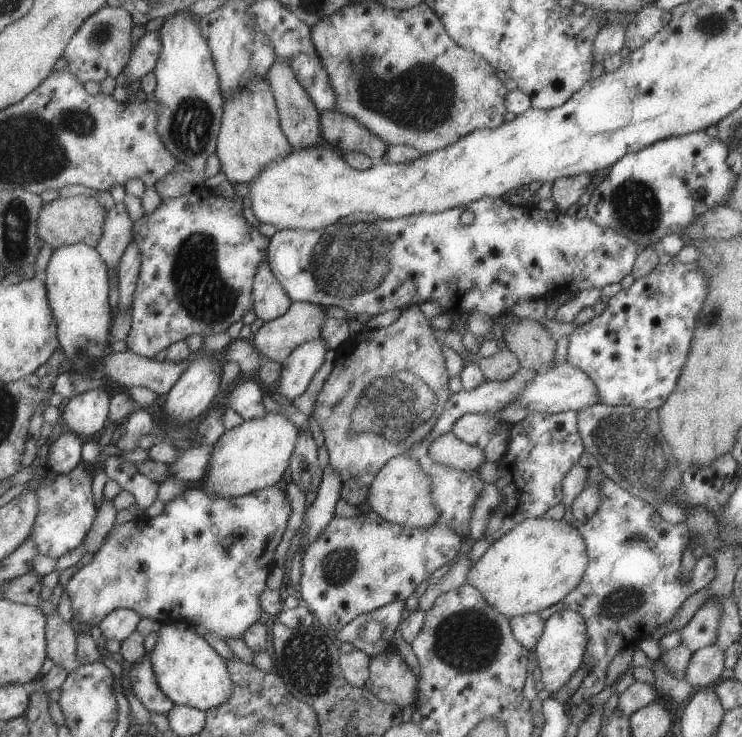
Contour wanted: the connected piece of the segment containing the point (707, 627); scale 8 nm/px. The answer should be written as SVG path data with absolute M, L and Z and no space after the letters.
M717 597L705 601L681 629L665 633L659 640L660 652L677 645L685 646L692 652L713 645L717 638L717 627L721 618L721 606Z

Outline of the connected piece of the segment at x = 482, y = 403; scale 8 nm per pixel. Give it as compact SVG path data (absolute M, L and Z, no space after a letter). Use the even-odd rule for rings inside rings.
M519 368L511 378L505 378L503 382L497 381L483 381L477 388L473 388L473 390L461 390L457 393L451 393L449 395L448 401L445 402L443 406L443 410L441 414L438 416L431 432L429 432L429 436L427 438L423 438L421 442L417 442L415 446L411 446L405 455L409 458L413 458L413 460L419 460L419 458L423 458L423 456L427 456L427 446L429 446L429 442L433 440L433 438L437 438L439 434L445 434L445 432L449 432L453 423L465 413L481 413L481 414L495 414L495 412L499 412L503 407L509 404L511 401L514 401L517 398L517 394L521 394L521 390L525 388L525 384L535 376L536 373L533 370L525 370L525 368Z

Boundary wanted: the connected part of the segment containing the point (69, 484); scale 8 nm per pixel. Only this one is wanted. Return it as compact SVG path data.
M79 462L67 474L46 472L43 484L35 490L37 514L32 524L30 538L35 542L39 554L56 559L84 541L92 527L97 510L93 502L92 478L86 462Z

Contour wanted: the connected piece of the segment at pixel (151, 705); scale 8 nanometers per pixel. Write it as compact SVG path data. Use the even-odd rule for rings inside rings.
M149 653L141 658L141 662L131 665L127 674L130 682L130 692L148 712L166 715L174 704L169 698L166 698L157 686L151 660L149 660Z

